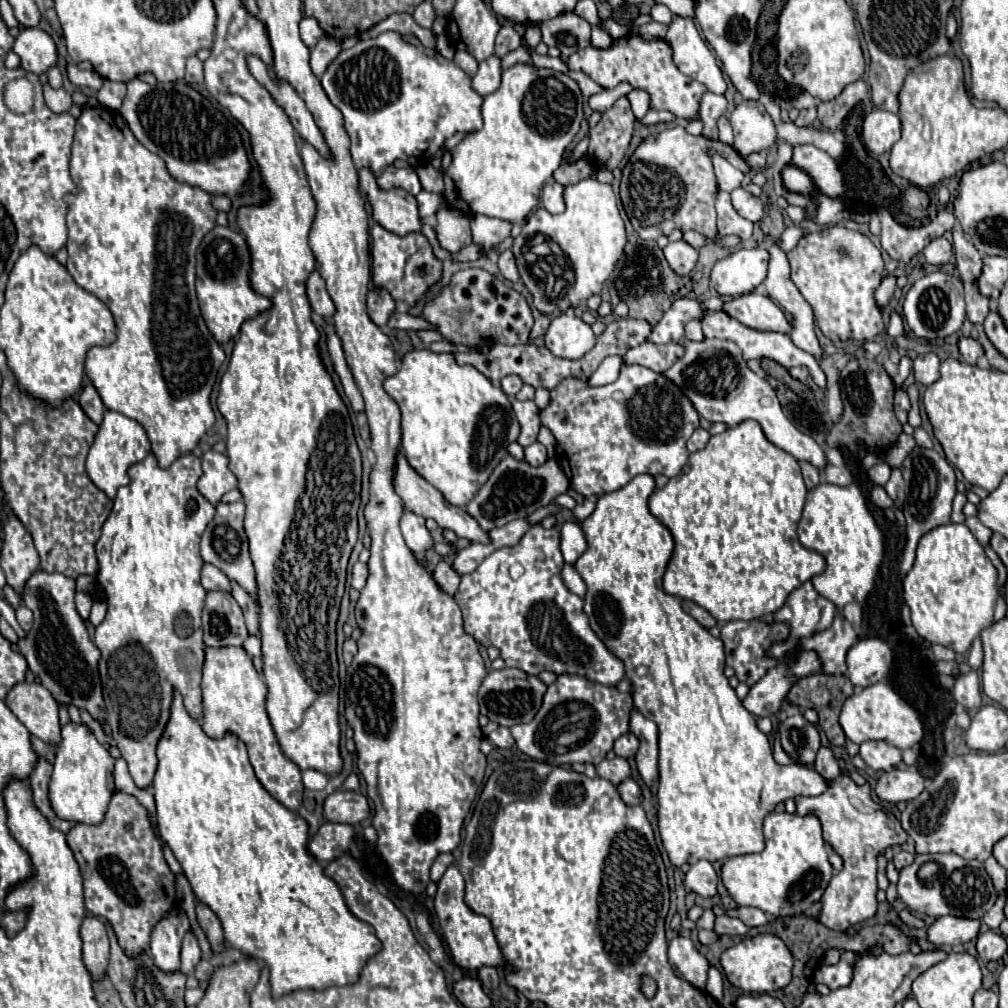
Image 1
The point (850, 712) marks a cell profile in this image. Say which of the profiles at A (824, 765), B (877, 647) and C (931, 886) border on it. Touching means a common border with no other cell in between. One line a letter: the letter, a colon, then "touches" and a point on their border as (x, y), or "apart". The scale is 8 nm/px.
A: apart
B: touches (872, 683)
C: apart

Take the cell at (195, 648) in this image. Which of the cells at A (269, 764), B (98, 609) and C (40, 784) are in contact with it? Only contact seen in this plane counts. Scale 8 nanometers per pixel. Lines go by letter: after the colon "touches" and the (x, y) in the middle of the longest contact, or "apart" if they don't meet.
A: touches (200, 684)
B: touches (105, 615)
C: apart

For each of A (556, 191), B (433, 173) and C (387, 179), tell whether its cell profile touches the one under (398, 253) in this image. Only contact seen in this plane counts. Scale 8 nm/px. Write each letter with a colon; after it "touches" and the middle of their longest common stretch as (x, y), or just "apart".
A: apart
B: apart
C: apart

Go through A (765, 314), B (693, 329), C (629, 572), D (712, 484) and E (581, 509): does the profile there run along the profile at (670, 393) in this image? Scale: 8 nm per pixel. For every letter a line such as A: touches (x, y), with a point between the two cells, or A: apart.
A: apart
B: apart
C: touches (627, 482)
D: touches (682, 467)
E: touches (588, 496)

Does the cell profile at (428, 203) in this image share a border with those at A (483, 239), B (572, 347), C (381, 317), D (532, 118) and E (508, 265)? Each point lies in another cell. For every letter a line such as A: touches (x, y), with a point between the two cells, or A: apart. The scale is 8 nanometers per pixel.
A: apart
B: apart
C: apart
D: touches (444, 201)
E: apart

